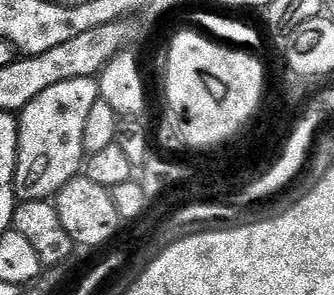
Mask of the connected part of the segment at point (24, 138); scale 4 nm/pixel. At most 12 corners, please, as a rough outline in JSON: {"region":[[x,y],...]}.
{"region":[[96,77],[18,113],[16,196],[55,198],[86,161]]}

